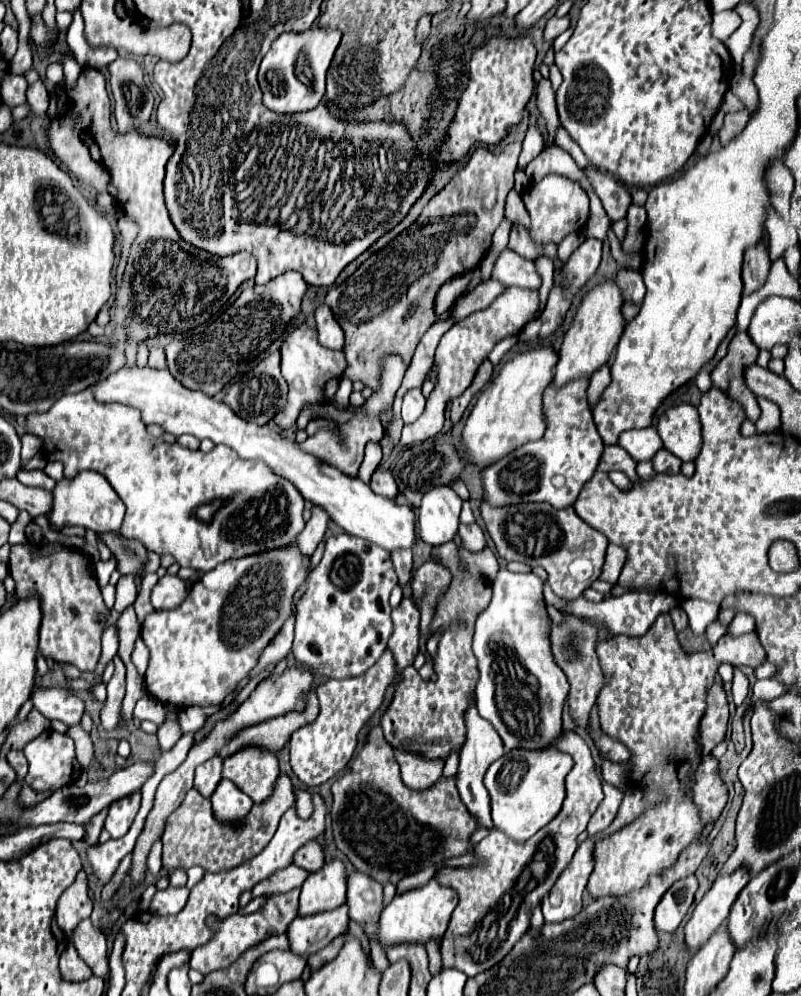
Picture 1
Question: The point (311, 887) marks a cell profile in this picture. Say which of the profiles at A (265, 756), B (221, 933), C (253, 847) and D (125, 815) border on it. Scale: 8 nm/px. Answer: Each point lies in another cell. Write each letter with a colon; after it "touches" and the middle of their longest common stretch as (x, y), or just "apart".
A: apart
B: touches (298, 902)
C: apart
D: apart

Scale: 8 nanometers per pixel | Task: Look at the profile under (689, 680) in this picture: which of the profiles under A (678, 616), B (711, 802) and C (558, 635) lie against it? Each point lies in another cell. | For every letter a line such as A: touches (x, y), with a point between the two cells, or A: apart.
A: touches (672, 622)
B: touches (691, 792)
C: touches (601, 672)

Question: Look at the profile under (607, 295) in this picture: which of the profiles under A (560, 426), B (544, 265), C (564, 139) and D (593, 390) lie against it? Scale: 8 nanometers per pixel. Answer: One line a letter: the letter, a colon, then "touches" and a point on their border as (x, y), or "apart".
A: touches (568, 384)
B: apart
C: apart
D: touches (597, 369)

